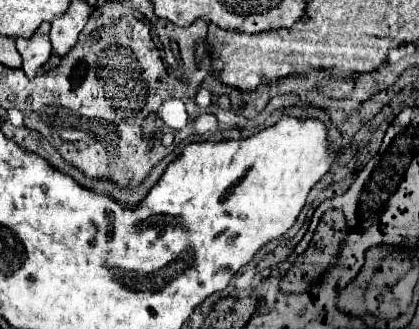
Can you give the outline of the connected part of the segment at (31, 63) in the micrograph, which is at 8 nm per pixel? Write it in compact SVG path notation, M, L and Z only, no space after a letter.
M42 23L40 29L30 39L22 39L22 37L16 39L18 53L22 55L22 71L26 73L28 79L34 79L38 69L50 59L52 47L50 47L48 31L50 31L50 23Z

